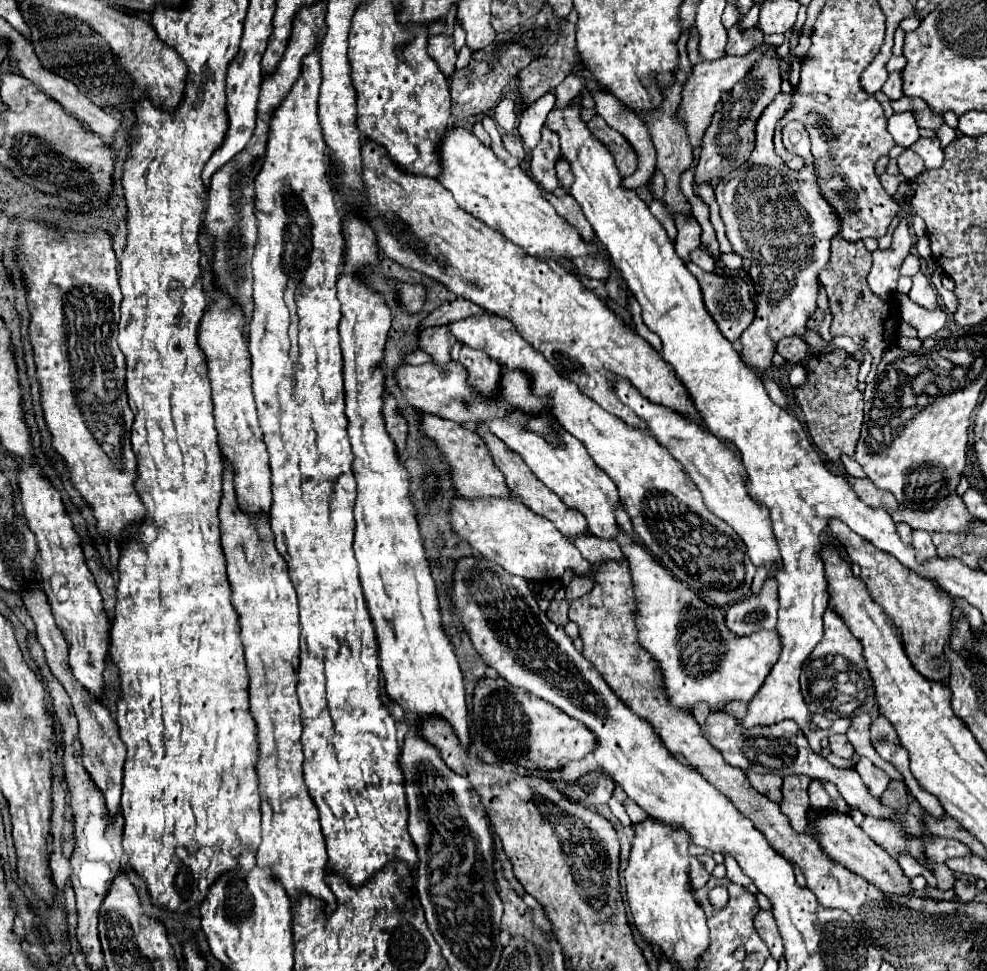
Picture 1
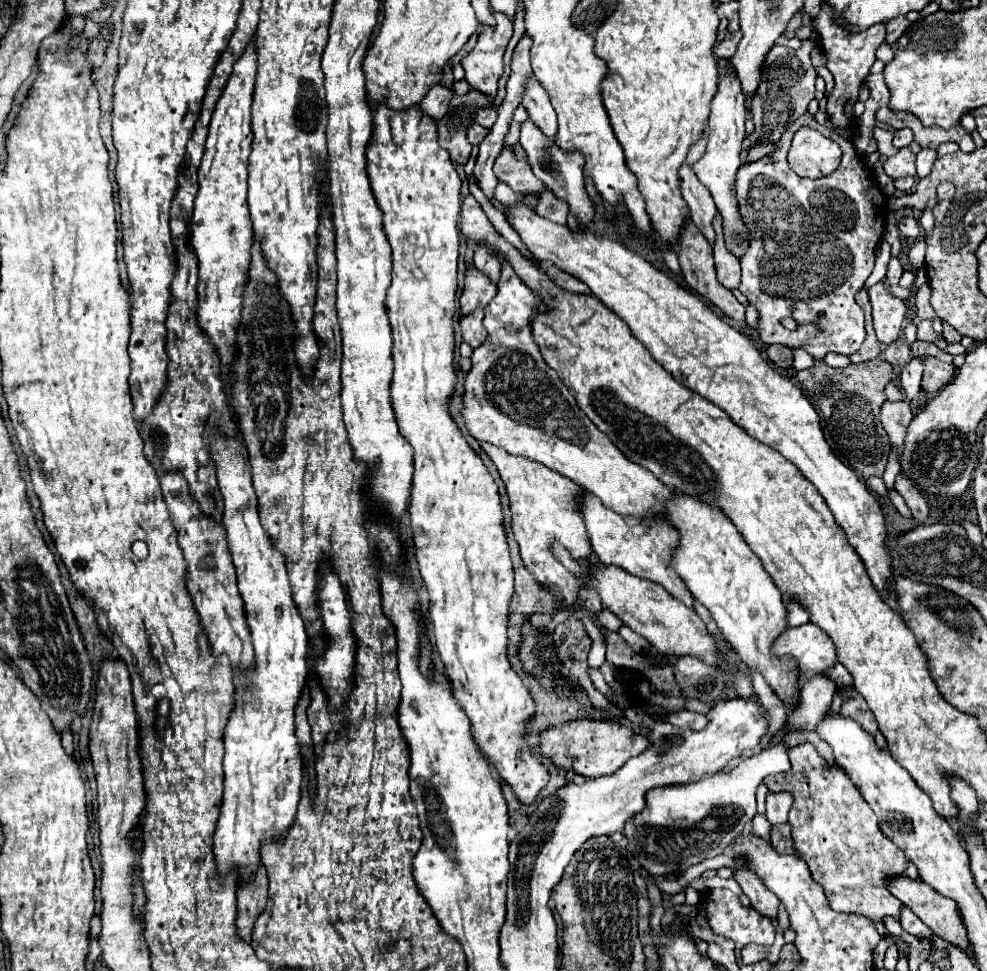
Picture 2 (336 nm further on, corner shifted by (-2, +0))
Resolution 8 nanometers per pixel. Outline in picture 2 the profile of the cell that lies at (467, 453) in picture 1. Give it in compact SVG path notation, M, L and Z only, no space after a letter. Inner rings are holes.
M482 444L482 450L492 458L492 462L500 472L500 478L506 484L510 510L512 510L512 530L520 546L520 556L524 566L532 572L538 584L542 584L548 590L552 588L558 590L566 606L572 608L578 600L580 590L584 588L584 582L578 574L566 572L560 560L552 554L552 544L560 542L570 552L570 556L578 564L582 564L584 570L592 568L592 556L594 556L592 544L588 544L588 532L584 528L584 520L580 520L580 512L576 512L576 496L580 496L580 492L586 490L578 488L578 484L574 484L566 476L538 462L526 460L522 456L512 456L492 444Z

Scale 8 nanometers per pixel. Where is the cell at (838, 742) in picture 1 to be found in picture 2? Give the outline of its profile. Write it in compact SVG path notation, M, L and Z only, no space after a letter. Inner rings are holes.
M854 694L852 700L846 700L842 704L842 708L840 708L840 714L844 714L846 718L852 718L856 722L860 722L866 728L866 732L870 732L870 734L876 734L876 730L878 730L876 718L872 716L872 710L868 708L866 700L860 694Z

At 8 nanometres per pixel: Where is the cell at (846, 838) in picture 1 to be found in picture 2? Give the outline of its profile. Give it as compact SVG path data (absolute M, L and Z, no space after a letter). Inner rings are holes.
M900 876L900 878L894 878L888 882L888 890L900 898L926 926L932 928L932 932L942 938L944 942L948 944L954 944L958 948L962 948L964 952L970 952L970 944L968 944L968 936L966 936L966 928L964 928L964 922L962 922L962 916L960 916L960 910L956 906L956 902L952 902L950 898L938 894L934 888L930 888L926 882L922 880L910 880L906 876Z

